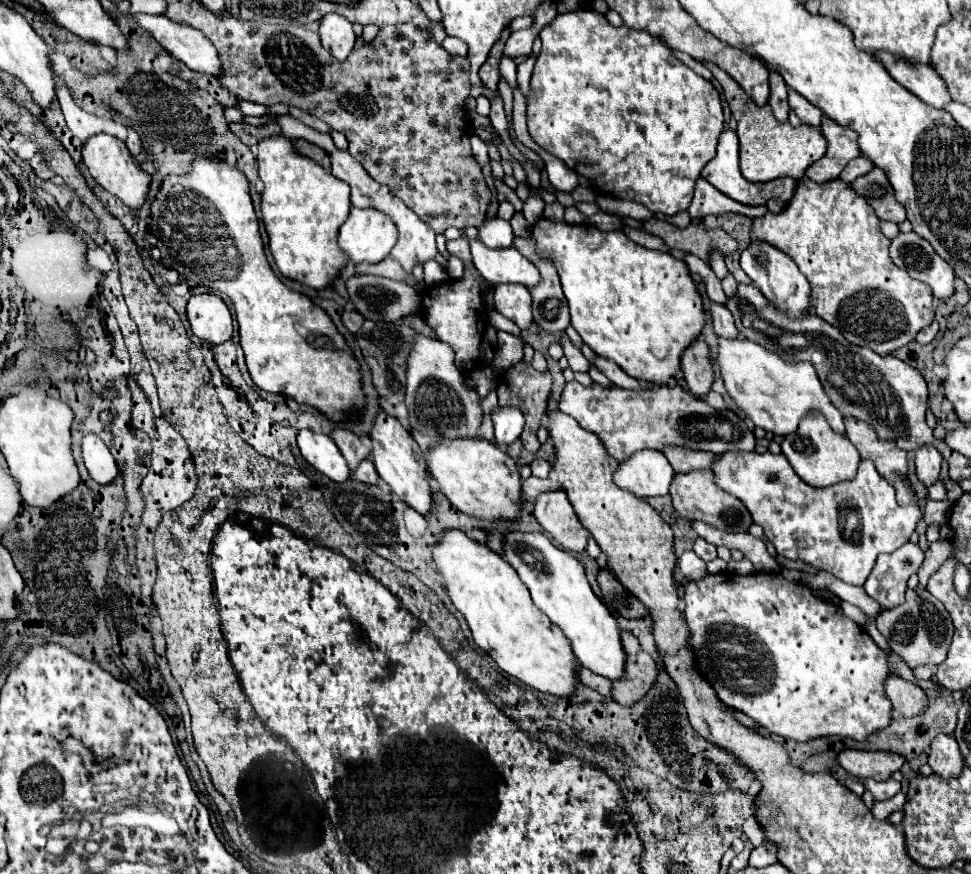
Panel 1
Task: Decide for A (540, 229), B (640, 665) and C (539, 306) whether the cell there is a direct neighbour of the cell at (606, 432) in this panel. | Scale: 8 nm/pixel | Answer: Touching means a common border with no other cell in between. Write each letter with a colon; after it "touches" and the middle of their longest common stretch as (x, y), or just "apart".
A: touches (658, 384)
B: apart
C: apart

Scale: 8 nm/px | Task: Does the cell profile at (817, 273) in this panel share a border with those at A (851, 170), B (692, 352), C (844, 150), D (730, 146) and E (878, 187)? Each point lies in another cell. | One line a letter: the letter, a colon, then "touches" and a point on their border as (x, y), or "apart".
A: touches (844, 180)
B: apart
C: touches (817, 181)
D: touches (794, 191)
E: touches (866, 201)

